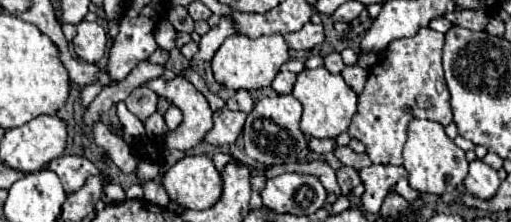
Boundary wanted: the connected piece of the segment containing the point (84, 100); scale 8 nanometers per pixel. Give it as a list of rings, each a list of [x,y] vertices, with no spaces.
[[[91,82],[91,84],[83,86],[83,88],[81,88],[81,94],[79,94],[81,106],[87,108],[87,106],[95,100],[95,96],[97,96],[101,90],[103,90],[103,84],[101,84],[101,82]]]

